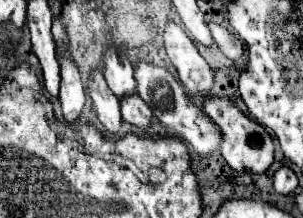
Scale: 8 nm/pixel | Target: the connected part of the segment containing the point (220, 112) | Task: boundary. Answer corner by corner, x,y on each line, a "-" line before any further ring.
206,96
204,100
204,112
214,120
214,124
220,130
222,136
222,144
220,144
220,152
224,156
224,160
236,170
236,172
252,172
252,174
262,174
270,168
270,164
274,162
274,142
272,136
268,134
266,128
262,128
258,122
254,122
252,118
248,118
234,102
230,102
228,98
220,98
220,96

